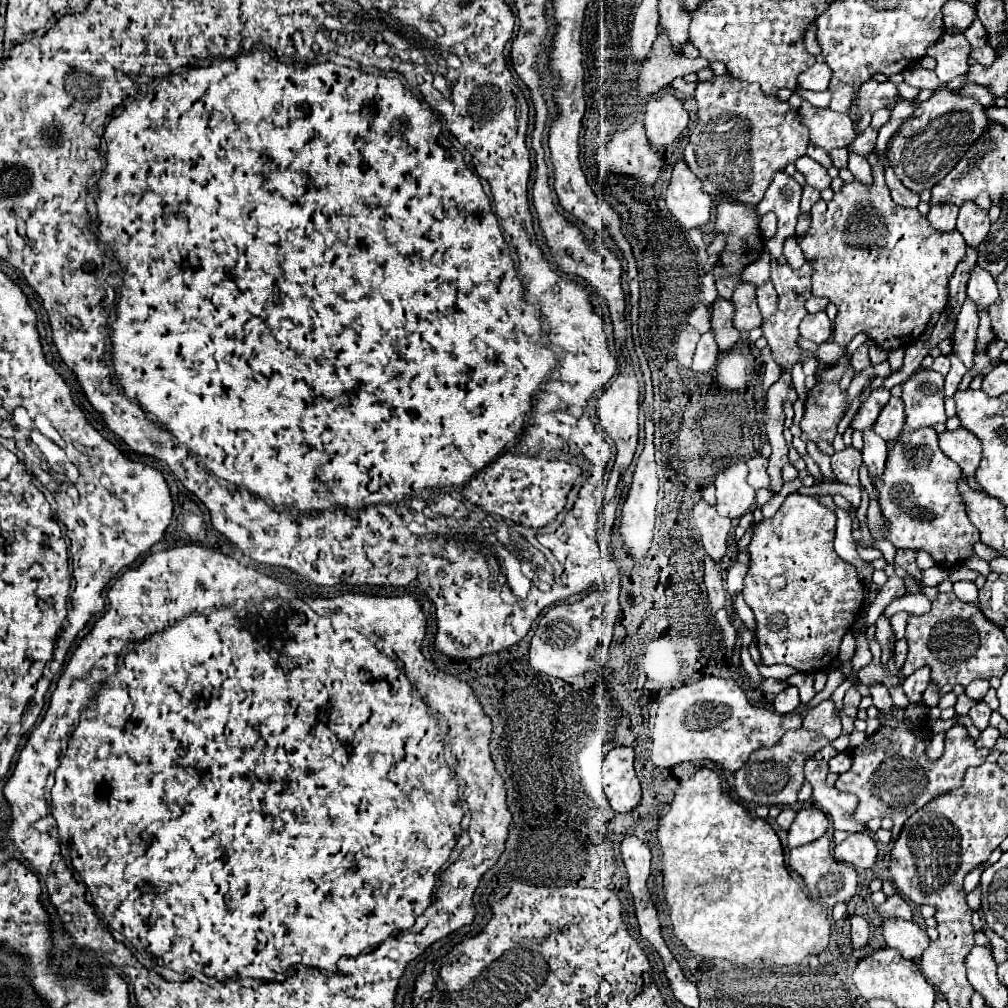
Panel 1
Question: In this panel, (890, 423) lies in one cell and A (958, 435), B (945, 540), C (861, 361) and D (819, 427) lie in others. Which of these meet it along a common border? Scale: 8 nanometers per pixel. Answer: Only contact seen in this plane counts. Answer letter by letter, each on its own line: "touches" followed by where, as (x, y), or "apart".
A: apart
B: touches (897, 436)
C: apart
D: apart

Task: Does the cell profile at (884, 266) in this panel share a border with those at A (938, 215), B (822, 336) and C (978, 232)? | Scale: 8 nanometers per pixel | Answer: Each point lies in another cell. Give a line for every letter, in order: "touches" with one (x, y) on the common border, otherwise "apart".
A: touches (936, 228)
B: touches (832, 330)
C: touches (962, 237)

